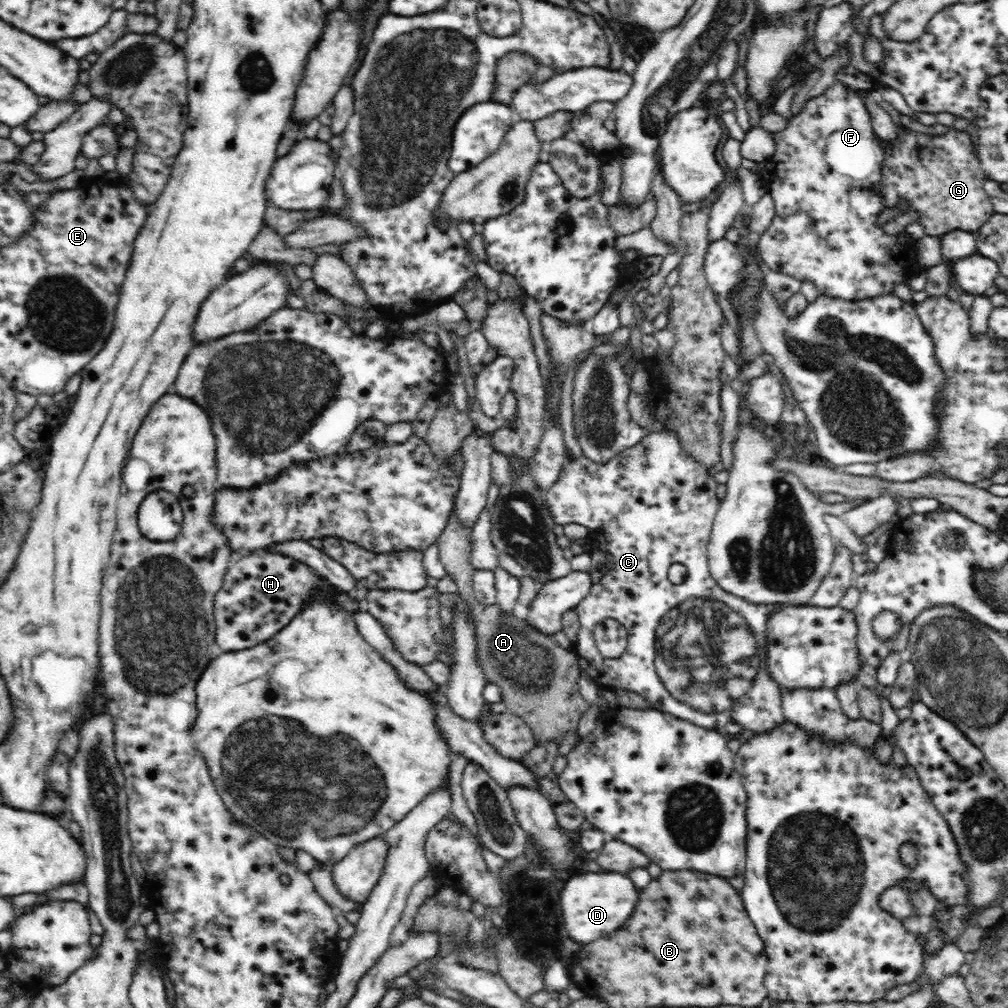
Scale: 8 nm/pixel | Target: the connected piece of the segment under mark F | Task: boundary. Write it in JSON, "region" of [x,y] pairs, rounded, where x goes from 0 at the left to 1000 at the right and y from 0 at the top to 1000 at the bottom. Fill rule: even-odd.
{"region":[[[830,79],[816,91],[815,95],[801,99],[796,111],[786,115],[778,129],[767,133],[767,138],[770,144],[768,153],[759,160],[760,167],[764,165],[764,171],[762,171],[764,182],[760,186],[769,202],[769,213],[766,216],[766,220],[764,220],[764,224],[753,234],[751,241],[751,248],[753,248],[758,262],[769,270],[786,274],[795,278],[795,280],[803,278],[803,280],[811,284],[814,294],[823,294],[833,298],[859,298],[861,296],[869,296],[869,294],[887,293],[888,282],[901,284],[903,277],[909,274],[915,264],[910,257],[908,243],[893,243],[891,239],[892,233],[879,233],[875,229],[875,225],[869,223],[872,212],[876,210],[875,188],[872,188],[872,185],[874,184],[878,149],[874,146],[874,142],[868,133],[862,109],[859,107],[855,96],[852,95],[852,90],[848,90],[835,80]]]}

